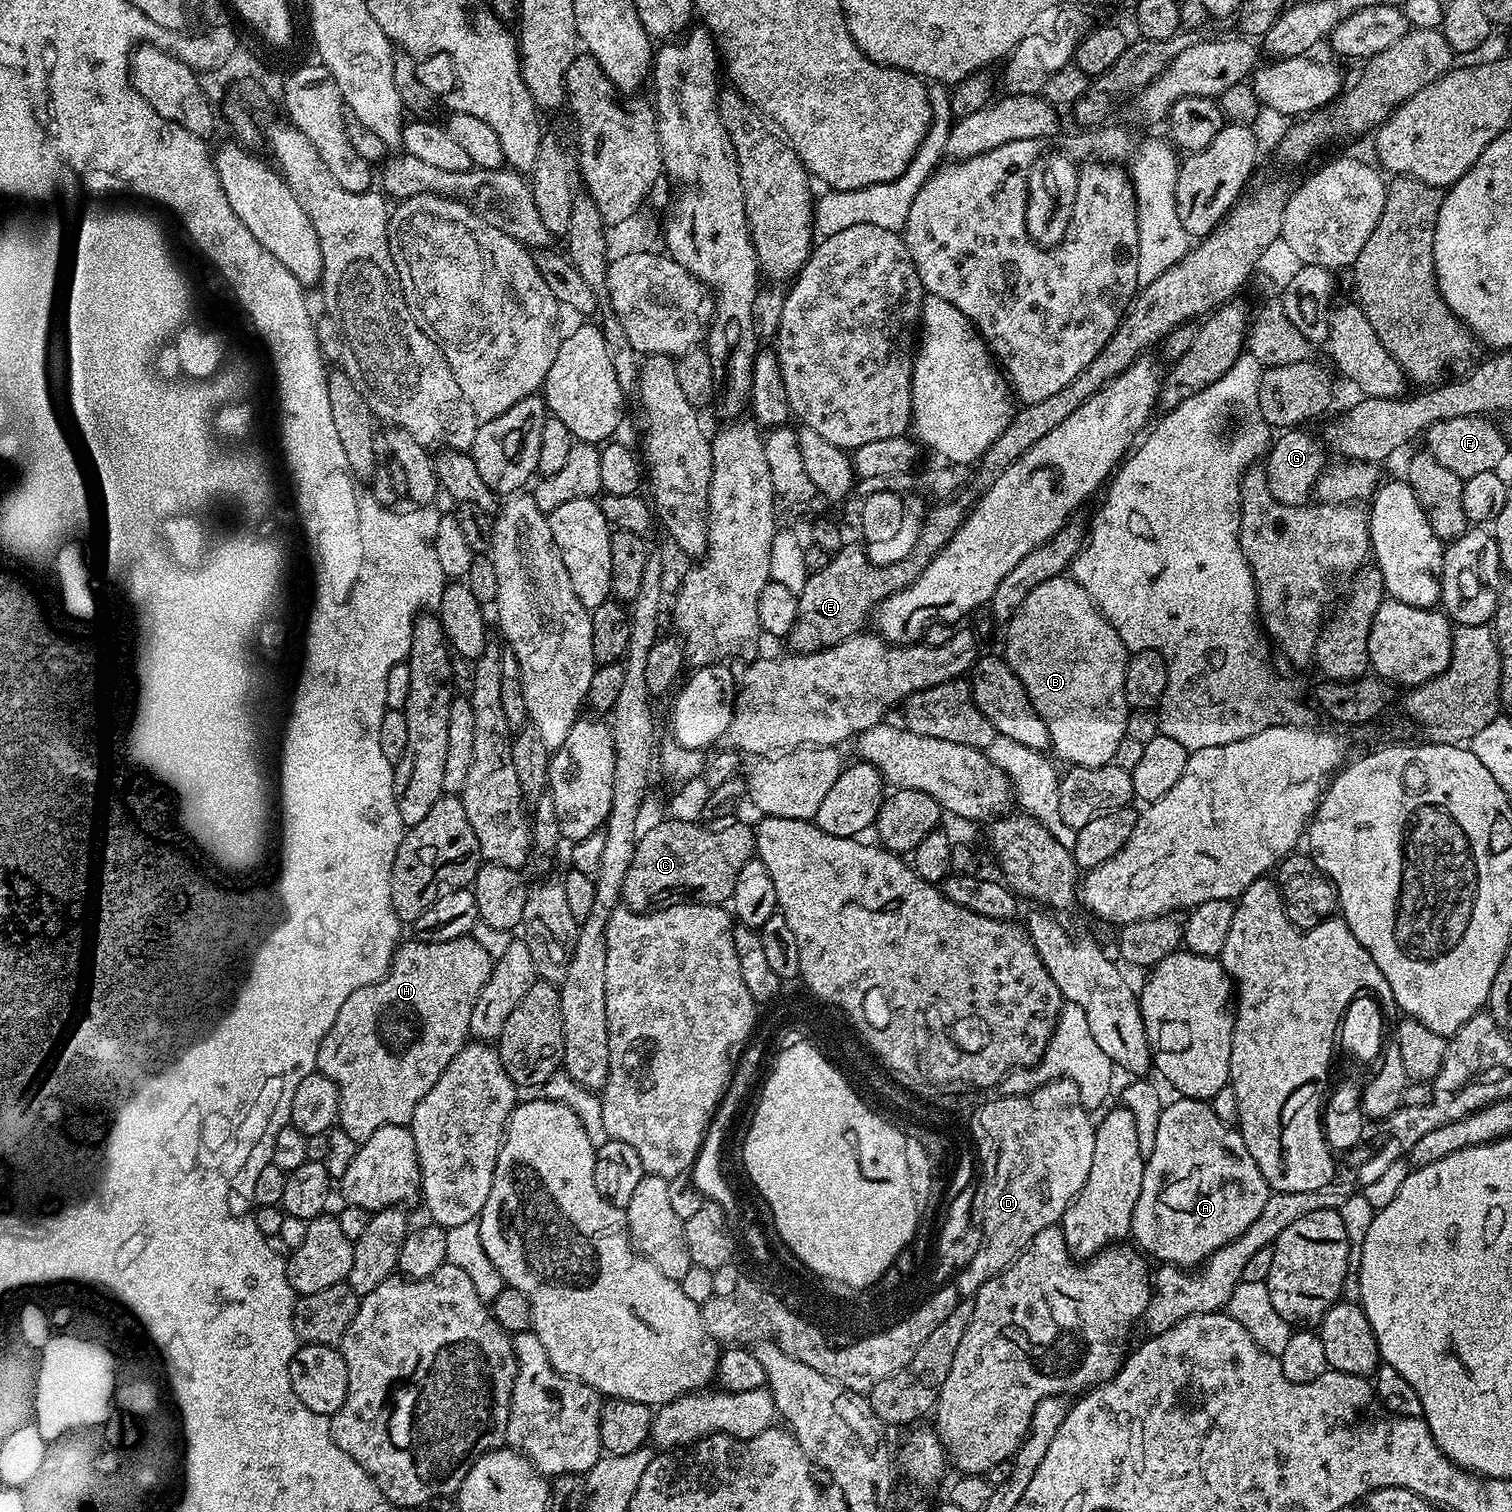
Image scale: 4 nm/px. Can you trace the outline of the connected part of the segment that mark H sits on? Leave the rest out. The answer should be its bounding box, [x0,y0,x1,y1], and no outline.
[316,936,493,1142]

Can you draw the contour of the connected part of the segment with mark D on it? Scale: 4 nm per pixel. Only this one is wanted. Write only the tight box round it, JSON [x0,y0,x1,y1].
[954,1080,1096,1298]

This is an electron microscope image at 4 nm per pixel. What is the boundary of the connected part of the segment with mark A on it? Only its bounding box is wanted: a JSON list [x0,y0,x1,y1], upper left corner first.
[1130,1098,1269,1270]

